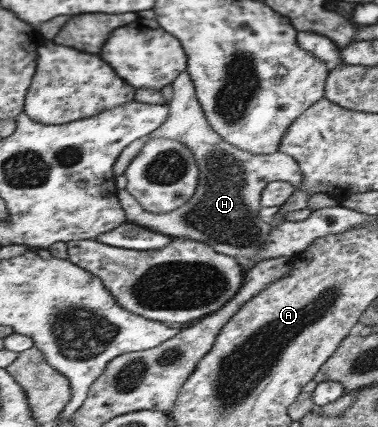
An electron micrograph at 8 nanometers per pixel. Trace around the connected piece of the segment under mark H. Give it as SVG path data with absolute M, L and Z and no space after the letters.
M186 71L175 77L171 83L172 97L166 102L170 109L163 125L152 134L132 142L119 155L114 162L114 175L121 175L130 161L139 154L145 139L163 138L183 144L198 164L198 187L187 204L163 214L144 211L135 198L124 189L116 192L121 202L122 211L126 221L163 235L199 240L209 244L216 252L234 257L238 260L254 257L262 245L268 241L271 225L268 221L259 218L261 211L261 193L267 183L274 181L287 181L298 189L302 185L302 172L298 163L290 155L279 151L269 155L255 155L253 152L237 149L222 140L217 132L210 126L201 105L196 101L193 81Z

